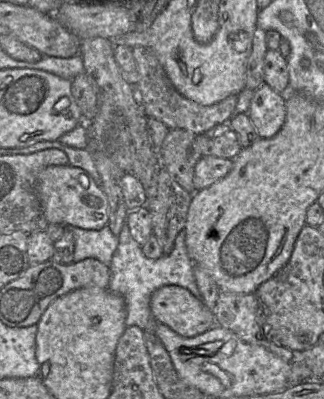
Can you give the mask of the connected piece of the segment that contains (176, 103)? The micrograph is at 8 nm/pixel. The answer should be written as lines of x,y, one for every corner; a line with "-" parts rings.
136,46
132,50
139,73
138,83
132,86
139,96
147,117
153,117
161,121
170,130
184,129
198,135
214,128
216,125
228,123
234,116
238,95
228,96
213,105
200,105
182,96
175,89
157,57
149,48

